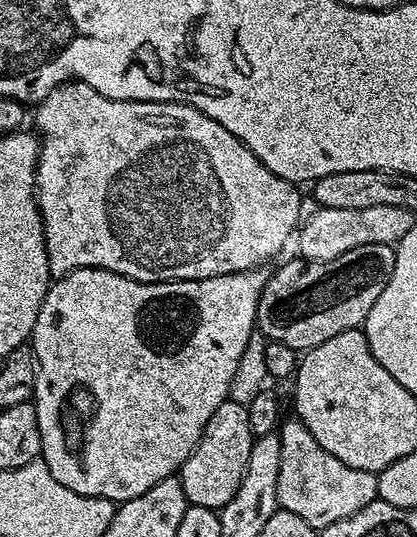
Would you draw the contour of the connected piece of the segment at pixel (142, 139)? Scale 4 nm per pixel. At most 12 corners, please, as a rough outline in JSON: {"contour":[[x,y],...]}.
{"contour":[[180,101],[35,117],[52,278],[262,266],[299,193]]}

